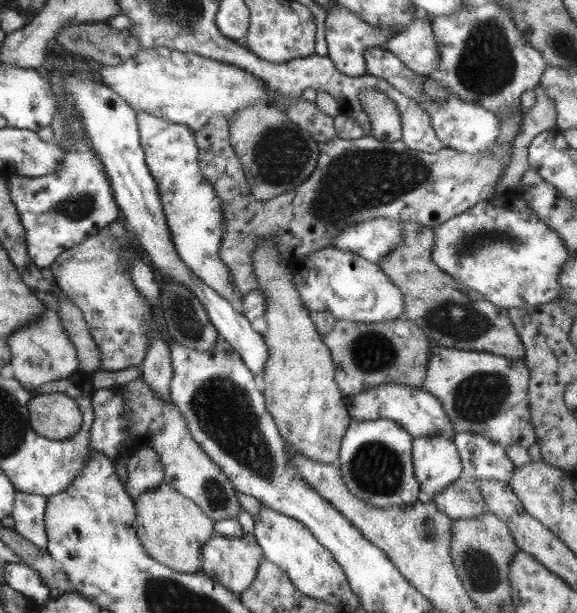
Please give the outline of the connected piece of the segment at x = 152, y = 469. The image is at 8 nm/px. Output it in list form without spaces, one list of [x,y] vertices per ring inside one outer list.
[[[135,445],[125,465],[127,481],[124,489],[130,498],[155,490],[164,480],[163,466],[149,445]]]

